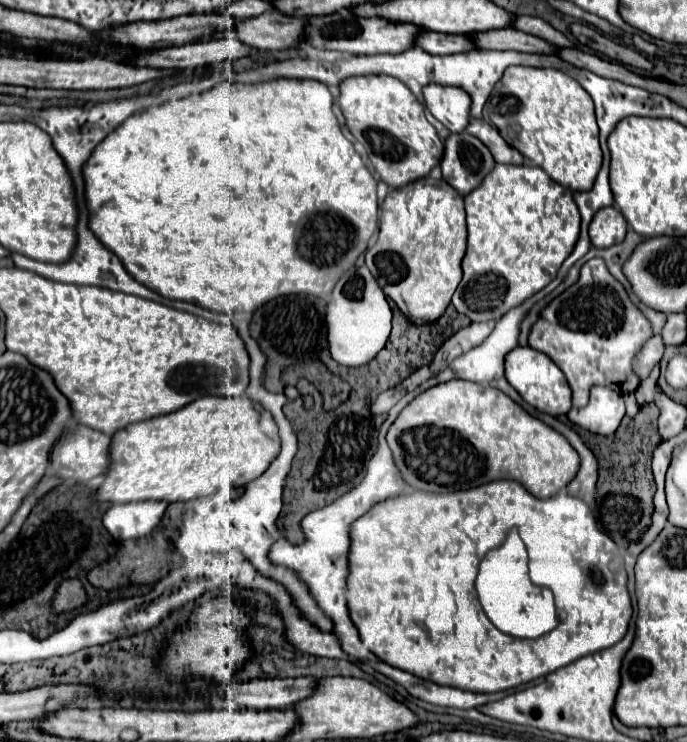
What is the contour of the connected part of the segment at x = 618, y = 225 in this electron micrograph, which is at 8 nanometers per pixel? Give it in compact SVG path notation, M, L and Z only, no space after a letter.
M615 206L601 208L589 224L589 238L591 244L597 248L609 248L613 244L619 244L625 238L625 232L627 222Z

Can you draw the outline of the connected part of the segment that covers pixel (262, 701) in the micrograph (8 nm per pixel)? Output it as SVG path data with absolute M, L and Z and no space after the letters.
M263 678L263 680L233 682L221 694L225 694L229 700L235 700L245 708L285 710L289 708L289 704L309 696L313 688L315 678L285 678L285 680Z

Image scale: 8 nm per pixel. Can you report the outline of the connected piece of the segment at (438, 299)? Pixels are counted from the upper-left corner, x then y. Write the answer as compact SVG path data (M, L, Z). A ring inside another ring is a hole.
M431 176L419 178L403 188L391 190L381 204L379 236L365 254L365 264L381 290L399 306L399 310L413 324L427 324L437 320L451 302L451 296L461 282L461 258L467 248L467 228L463 196L457 194L445 180L433 180Z

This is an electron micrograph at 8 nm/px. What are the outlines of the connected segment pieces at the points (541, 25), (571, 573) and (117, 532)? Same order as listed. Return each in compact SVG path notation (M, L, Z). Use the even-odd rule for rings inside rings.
M515 16L511 20L511 28L515 30L521 30L521 32L527 32L527 34L533 34L533 36L539 36L555 46L573 46L573 42L563 36L561 32L557 32L555 28L551 28L545 20L541 18L533 18L533 16Z
M493 480L469 490L459 490L459 492L447 492L447 494L433 494L433 492L409 492L409 494L399 494L399 496L391 496L383 502L377 502L369 508L369 512L365 512L361 518L357 518L351 524L351 546L349 546L349 574L347 574L347 608L349 608L349 616L351 622L355 624L361 642L383 662L387 662L393 668L405 670L413 676L419 676L423 680L431 680L435 684L441 686L453 686L453 688L461 688L461 690L471 690L471 692L499 692L499 690L509 690L509 688L517 688L521 684L527 684L531 680L537 680L539 676L547 676L549 672L599 650L605 650L609 646L613 646L617 640L621 640L621 636L625 636L627 632L627 624L631 620L631 600L629 600L629 592L627 592L627 574L623 568L623 556L617 550L617 546L613 544L613 540L609 540L609 536L605 536L599 528L597 522L593 520L593 514L589 510L589 506L575 498L569 496L565 492L559 492L551 498L535 498L529 492L525 492L525 488L521 488L521 484L517 484L515 480ZM509 528L517 528L521 540L525 542L525 548L529 552L529 572L531 572L531 582L537 586L547 586L553 596L555 596L555 608L557 608L557 620L559 624L547 632L541 638L533 638L533 640L525 640L525 638L515 638L503 632L497 632L497 628L493 626L493 622L489 622L487 614L481 608L481 602L477 598L477 590L475 590L475 578L479 572L479 564L485 558L485 554L489 550L495 550L497 546L501 546L509 534Z
M129 502L112 504L103 516L103 526L115 540L147 536L161 520L167 502Z

